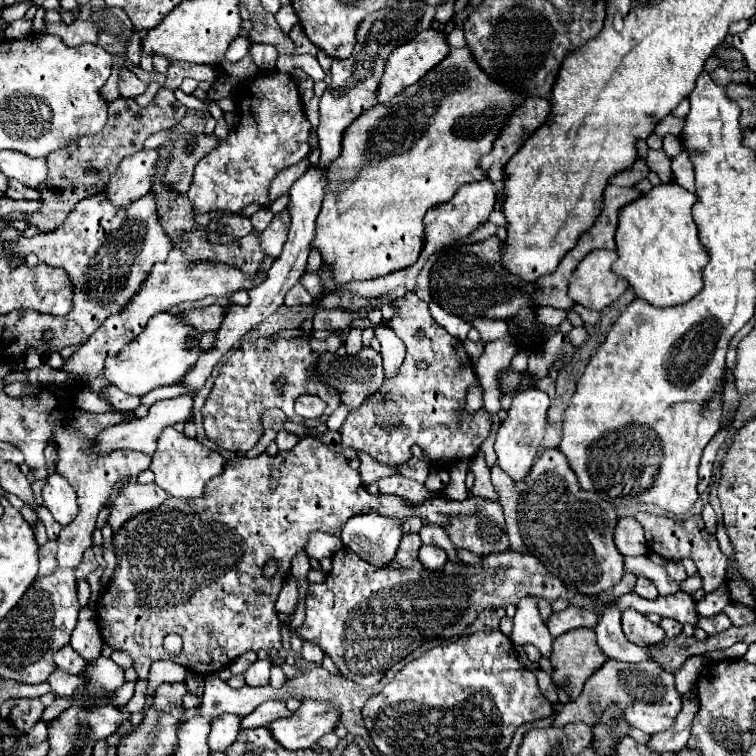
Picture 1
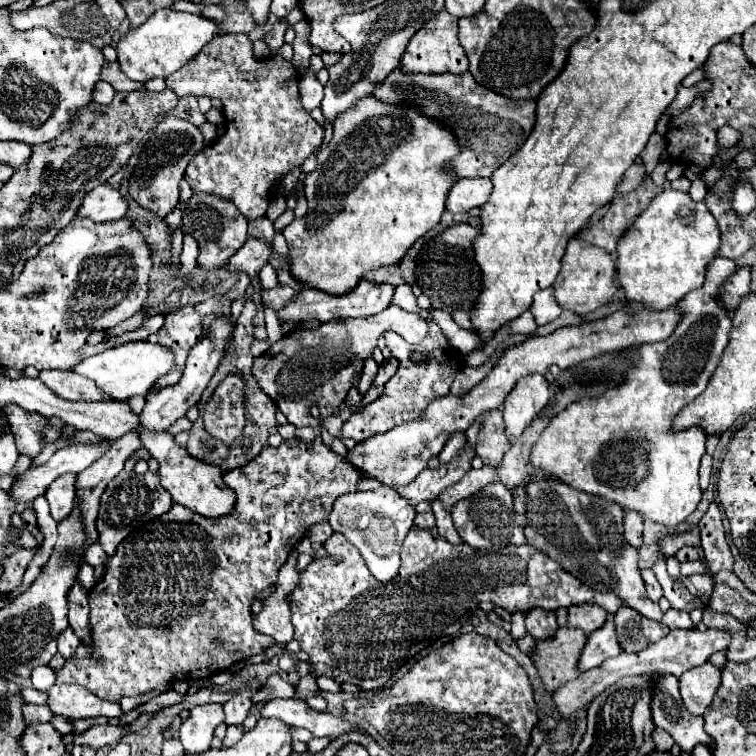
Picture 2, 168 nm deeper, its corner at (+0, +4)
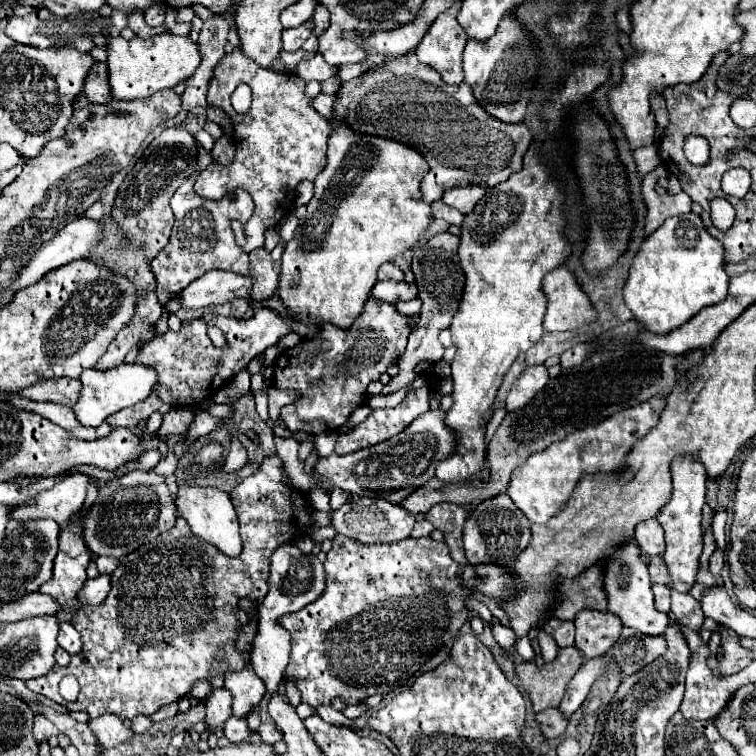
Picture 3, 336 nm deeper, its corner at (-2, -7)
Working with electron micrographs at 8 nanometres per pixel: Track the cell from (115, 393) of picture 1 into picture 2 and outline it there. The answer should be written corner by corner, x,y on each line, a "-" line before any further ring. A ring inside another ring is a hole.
44,370
40,372
40,380
64,400
104,402
104,396
100,396
100,388
96,388
96,382
70,370

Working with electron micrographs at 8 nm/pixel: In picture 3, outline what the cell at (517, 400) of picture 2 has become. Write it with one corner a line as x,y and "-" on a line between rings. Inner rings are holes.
532,365
522,371
522,375
512,385
506,397
506,411
516,411
530,403
530,399
548,383
548,369
544,365

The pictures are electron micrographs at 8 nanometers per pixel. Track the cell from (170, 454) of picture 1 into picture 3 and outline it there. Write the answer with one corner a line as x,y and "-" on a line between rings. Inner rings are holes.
180,485
176,507
178,507
180,515
188,521
188,525
190,525
190,529
196,537
200,537
200,539
208,541
210,545
218,547
218,551
222,551
224,555
238,557
242,553
242,541
240,541
240,533
238,533
238,519
236,519
236,511
232,507
232,501
230,501
228,493
218,491
214,487

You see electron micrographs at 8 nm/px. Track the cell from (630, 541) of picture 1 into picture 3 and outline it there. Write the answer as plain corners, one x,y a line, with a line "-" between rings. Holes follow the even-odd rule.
648,519
648,521
640,523
636,527
634,537
646,555
664,555
664,549
666,549
664,531
656,519

